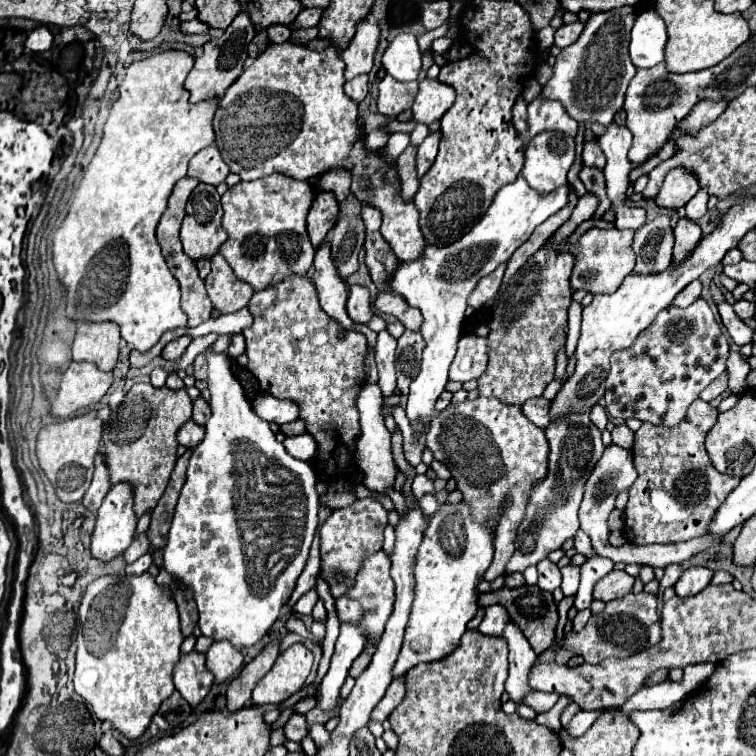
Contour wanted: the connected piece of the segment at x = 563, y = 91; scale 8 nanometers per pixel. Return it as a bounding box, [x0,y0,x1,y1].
[543,7,637,125]

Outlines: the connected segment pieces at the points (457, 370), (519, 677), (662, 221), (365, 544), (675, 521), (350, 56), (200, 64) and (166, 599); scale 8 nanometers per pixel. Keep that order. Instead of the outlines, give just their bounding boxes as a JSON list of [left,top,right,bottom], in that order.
[[449,335,489,383],[503,621,537,705],[633,215,673,273],[321,499,388,597],[625,399,739,545],[341,15,381,79],[185,3,255,101],[73,573,183,739]]

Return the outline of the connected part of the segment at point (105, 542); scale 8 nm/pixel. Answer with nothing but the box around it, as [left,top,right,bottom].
[91,483,137,561]

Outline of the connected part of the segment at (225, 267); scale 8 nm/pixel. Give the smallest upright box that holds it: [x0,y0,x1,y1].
[205,253,253,315]

